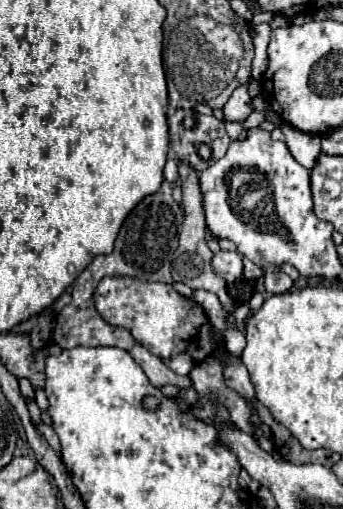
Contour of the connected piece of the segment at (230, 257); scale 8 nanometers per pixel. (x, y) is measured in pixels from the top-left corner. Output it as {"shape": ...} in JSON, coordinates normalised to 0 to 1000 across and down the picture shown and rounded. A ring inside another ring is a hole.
{"shape":[[[638,493],[621,505],[621,532],[662,556],[685,556],[708,540],[708,509],[691,493]]]}

